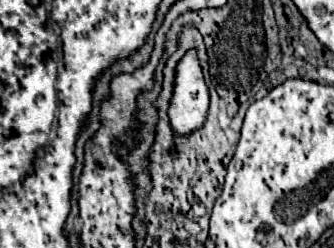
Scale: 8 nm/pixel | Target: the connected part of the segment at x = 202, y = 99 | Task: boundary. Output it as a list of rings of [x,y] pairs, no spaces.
[[[187,52],[187,56],[177,66],[177,86],[169,110],[173,128],[179,134],[193,132],[203,124],[207,108],[209,92],[203,82],[201,66],[197,62],[195,52]]]

